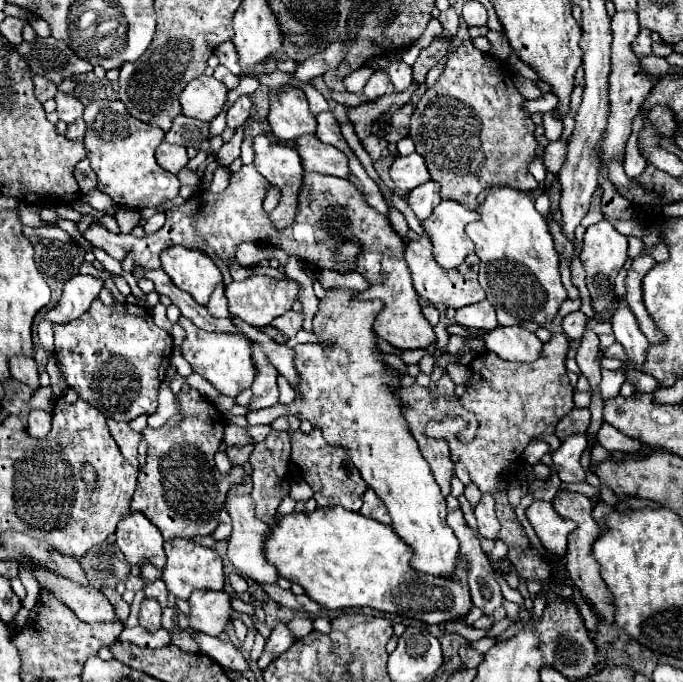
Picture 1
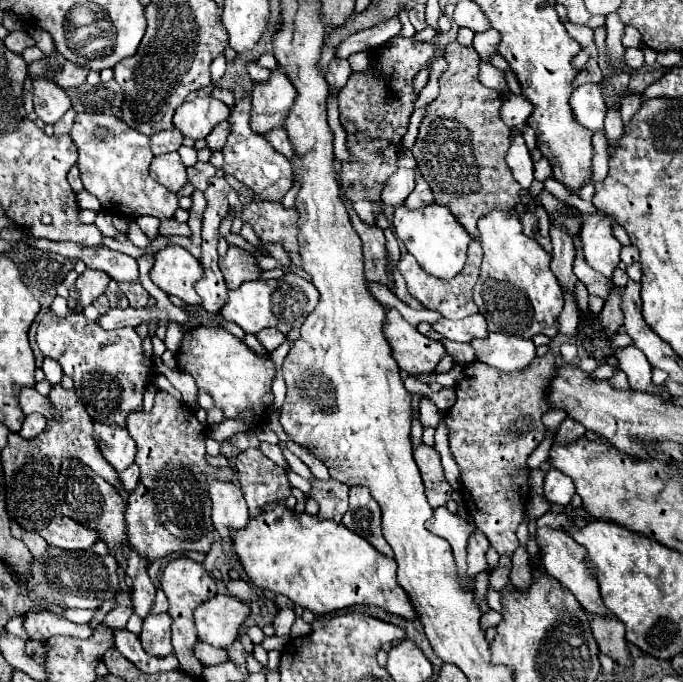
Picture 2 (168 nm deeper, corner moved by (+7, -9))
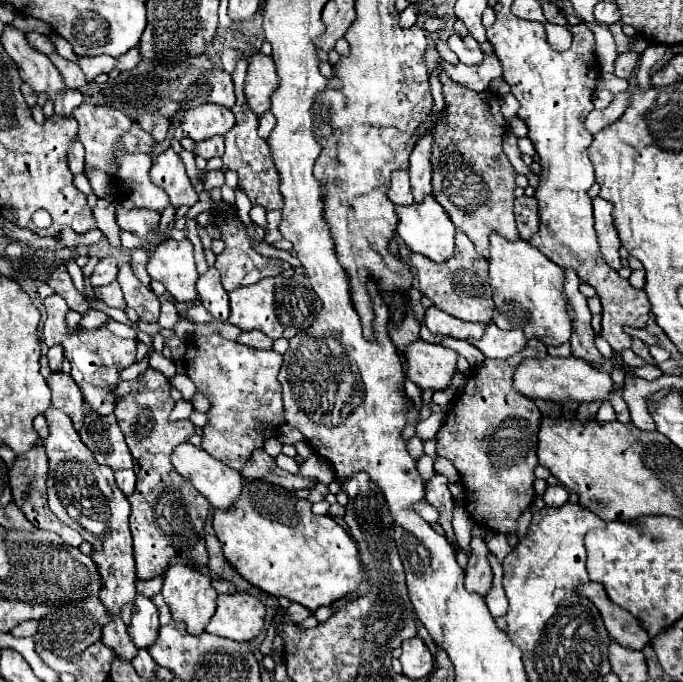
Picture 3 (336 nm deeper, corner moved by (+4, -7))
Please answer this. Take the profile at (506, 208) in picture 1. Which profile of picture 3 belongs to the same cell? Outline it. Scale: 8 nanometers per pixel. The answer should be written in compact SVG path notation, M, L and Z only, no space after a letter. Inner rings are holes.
M498 234L490 236L490 286L496 304L496 316L492 322L498 328L520 328L526 338L536 338L546 346L560 346L570 340L572 318L566 310L564 270L526 240L508 242Z

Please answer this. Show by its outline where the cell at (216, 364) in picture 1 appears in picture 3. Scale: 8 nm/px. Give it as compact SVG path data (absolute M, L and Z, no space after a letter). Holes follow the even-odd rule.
M218 334L208 338L190 338L184 358L188 378L210 400L208 422L202 428L202 448L240 472L254 450L264 448L264 440L278 436L284 424L282 390L276 380L282 356L274 350L254 350Z

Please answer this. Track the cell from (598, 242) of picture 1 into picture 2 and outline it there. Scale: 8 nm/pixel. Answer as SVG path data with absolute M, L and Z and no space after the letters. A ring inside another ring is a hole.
M591 214L585 220L579 236L583 240L583 252L587 264L605 278L611 278L613 270L619 264L619 252L621 252L621 242L613 236L611 224L601 216Z

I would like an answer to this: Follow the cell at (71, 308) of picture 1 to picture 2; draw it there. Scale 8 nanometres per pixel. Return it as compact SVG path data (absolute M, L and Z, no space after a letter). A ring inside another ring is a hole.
M87 268L75 282L75 288L77 288L77 304L79 308L87 308L89 304L93 304L107 288L107 282L109 282L109 276L105 272L99 272L99 270L91 270Z

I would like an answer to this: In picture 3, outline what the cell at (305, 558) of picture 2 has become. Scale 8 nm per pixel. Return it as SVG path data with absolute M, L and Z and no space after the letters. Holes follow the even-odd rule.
M244 480L242 494L236 502L238 506L232 510L214 510L212 524L222 544L224 558L252 586L278 598L284 596L290 602L298 602L314 612L316 608L330 606L344 594L354 592L360 582L366 580L366 572L358 556L358 546L352 536L348 536L348 532L330 516L312 514L310 500L300 500L294 496L294 492L284 490L282 486L272 486L260 480Z

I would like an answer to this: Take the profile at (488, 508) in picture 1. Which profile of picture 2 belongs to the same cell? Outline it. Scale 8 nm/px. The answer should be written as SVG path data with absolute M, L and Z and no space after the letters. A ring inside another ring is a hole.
M475 530L469 536L469 546L467 546L467 564L469 564L469 576L475 576L481 570L487 570L485 562L485 552L489 550L489 540L481 530Z

